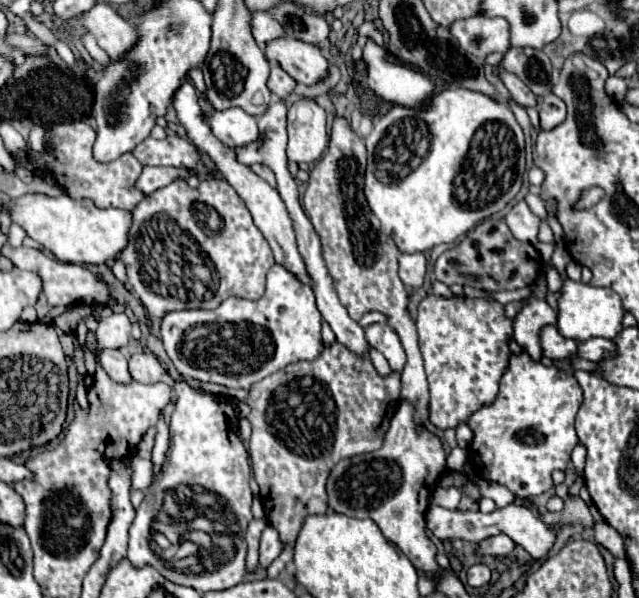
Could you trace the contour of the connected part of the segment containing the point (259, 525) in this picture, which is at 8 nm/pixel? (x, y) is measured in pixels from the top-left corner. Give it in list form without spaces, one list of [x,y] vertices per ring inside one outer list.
[[[252,519],[248,529],[246,529],[246,541],[248,541],[248,557],[246,557],[246,563],[248,563],[248,571],[256,571],[256,559],[258,559],[258,541],[260,541],[260,533],[264,531],[266,527],[266,519]]]

